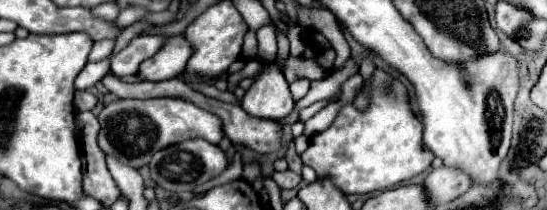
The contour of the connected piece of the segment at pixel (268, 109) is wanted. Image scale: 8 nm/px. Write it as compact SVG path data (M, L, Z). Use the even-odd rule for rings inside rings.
M275 61L265 63L255 75L253 85L247 89L241 105L247 113L273 121L279 121L291 113L295 101L291 97L289 83Z

